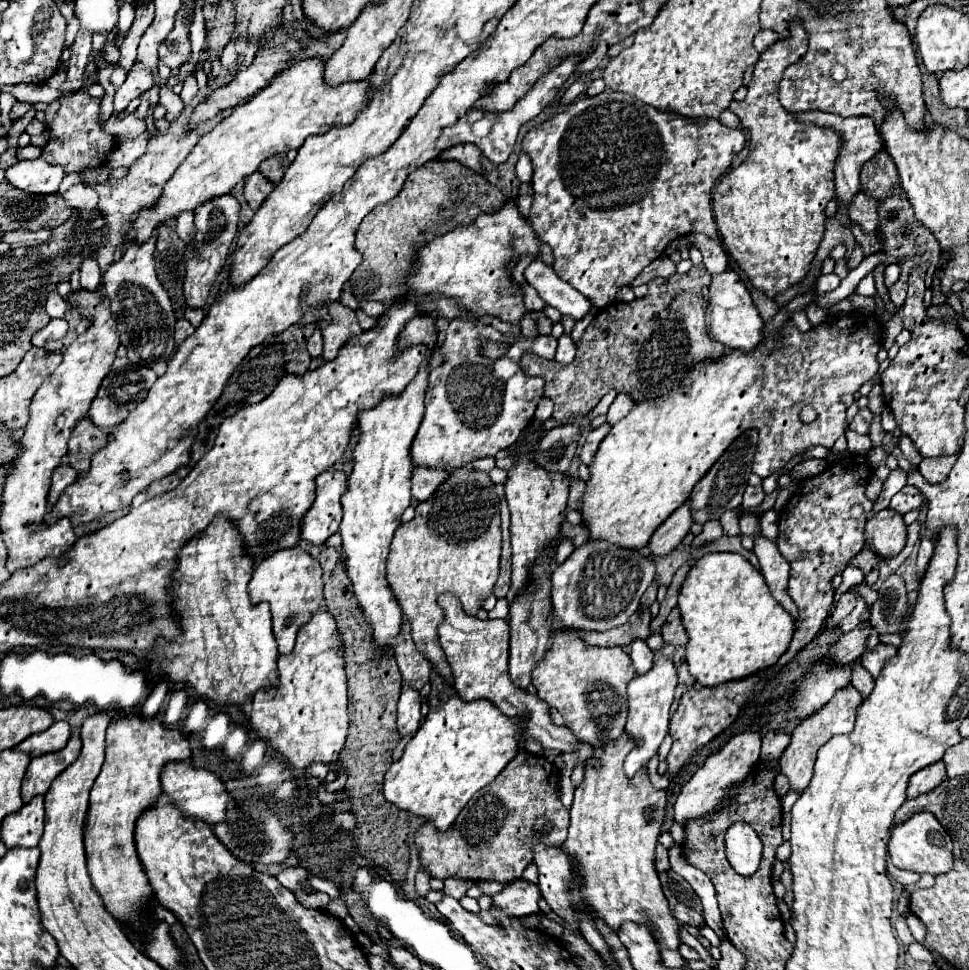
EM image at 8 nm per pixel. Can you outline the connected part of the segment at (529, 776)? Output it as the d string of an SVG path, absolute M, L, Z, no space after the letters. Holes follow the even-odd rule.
M519 752L503 770L501 774L489 782L483 790L479 790L467 806L457 816L453 828L447 832L433 830L433 824L423 824L415 832L415 848L419 852L421 868L431 874L431 878L447 880L447 878L463 878L463 880L495 880L495 882L511 882L523 874L523 870L533 862L533 846L537 844L535 820L545 818L549 822L549 830L541 838L541 842L559 848L565 842L567 828L569 828L569 812L563 808L559 800L559 770L543 756L535 756L529 752ZM479 846L487 846L485 852L479 856Z

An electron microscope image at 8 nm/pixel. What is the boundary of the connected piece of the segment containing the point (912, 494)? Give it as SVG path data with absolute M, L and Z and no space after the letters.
M903 486L893 498L889 508L893 508L899 514L907 514L911 510L921 510L923 506L923 494L915 486Z

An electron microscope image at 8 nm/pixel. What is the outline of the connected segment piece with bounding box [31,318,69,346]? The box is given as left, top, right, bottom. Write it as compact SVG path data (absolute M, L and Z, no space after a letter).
M53 318L43 330L39 330L35 336L33 336L33 346L45 346L45 344L49 344L49 342L53 342L53 340L59 340L59 338L63 338L65 336L65 332L67 332L67 328L69 328L69 324L63 320L63 318Z

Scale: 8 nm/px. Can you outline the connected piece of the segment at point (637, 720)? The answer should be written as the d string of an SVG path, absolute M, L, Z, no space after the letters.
M657 658L653 668L645 676L635 676L627 684L627 704L629 704L629 716L625 724L625 734L635 742L633 750L625 756L625 774L633 778L647 762L657 754L663 738L669 732L669 708L673 702L677 686L677 670L673 666L673 660L669 658Z

